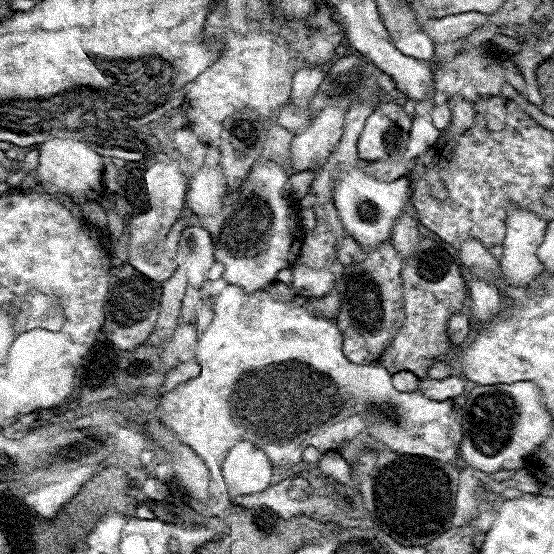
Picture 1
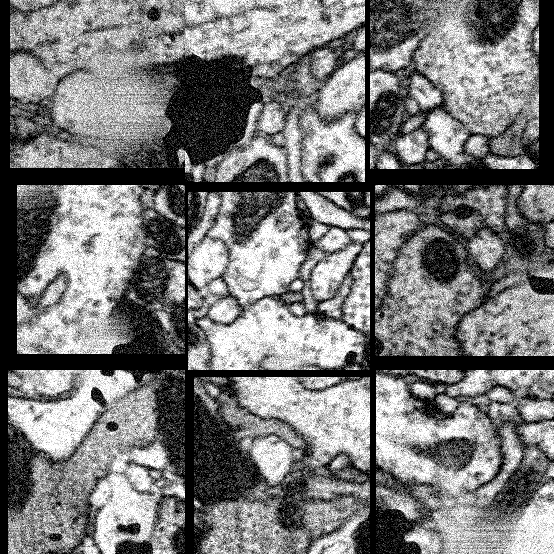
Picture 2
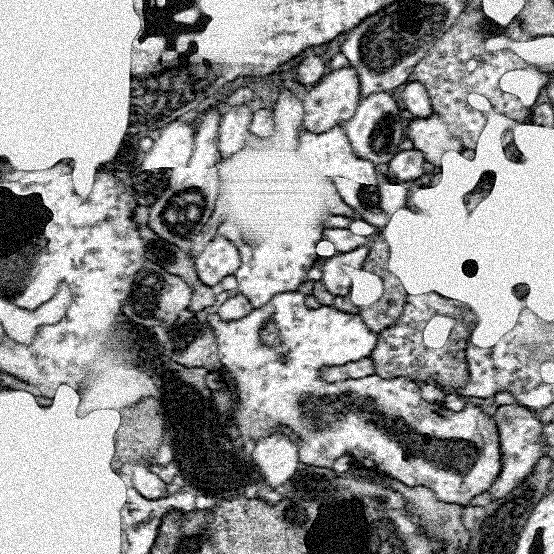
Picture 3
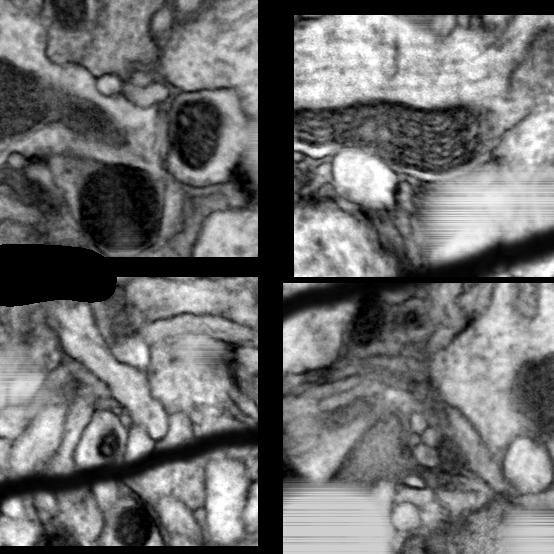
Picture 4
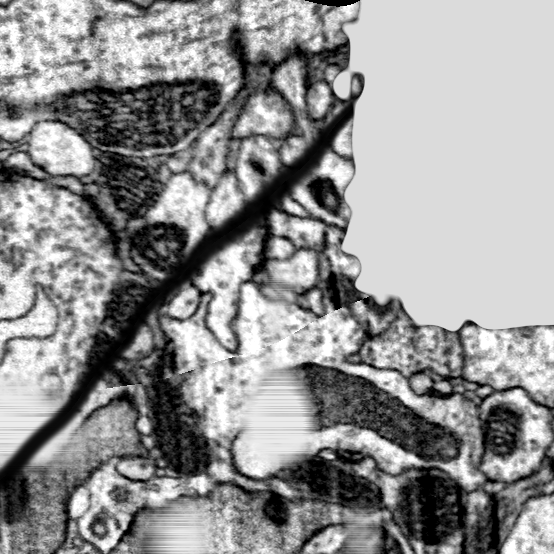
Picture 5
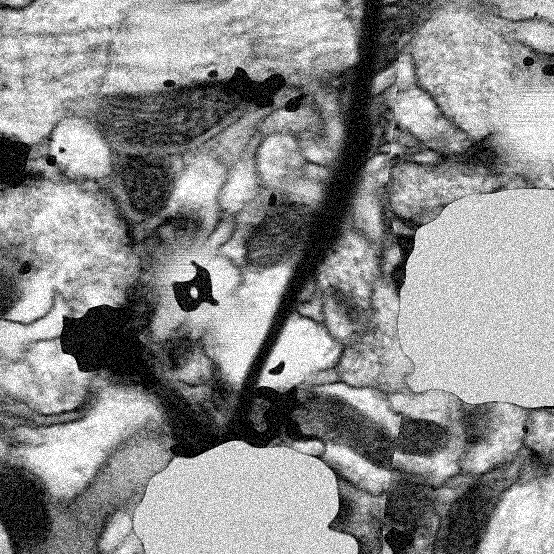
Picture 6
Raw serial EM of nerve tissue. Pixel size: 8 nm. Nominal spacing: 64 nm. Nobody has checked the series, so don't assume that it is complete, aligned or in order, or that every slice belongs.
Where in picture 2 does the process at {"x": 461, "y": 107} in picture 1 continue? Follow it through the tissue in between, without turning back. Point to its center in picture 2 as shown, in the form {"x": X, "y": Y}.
{"x": 478, "y": 146}

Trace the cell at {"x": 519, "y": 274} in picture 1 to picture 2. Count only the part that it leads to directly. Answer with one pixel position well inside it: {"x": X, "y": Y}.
{"x": 540, "y": 200}

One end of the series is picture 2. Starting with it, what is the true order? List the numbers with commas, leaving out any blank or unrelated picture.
2, 3, 6, 5, 4, 1

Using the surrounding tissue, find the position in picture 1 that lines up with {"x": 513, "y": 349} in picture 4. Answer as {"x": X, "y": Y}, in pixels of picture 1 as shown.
{"x": 236, "y": 359}

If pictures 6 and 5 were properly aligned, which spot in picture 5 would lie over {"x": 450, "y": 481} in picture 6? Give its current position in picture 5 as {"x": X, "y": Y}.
{"x": 476, "y": 490}

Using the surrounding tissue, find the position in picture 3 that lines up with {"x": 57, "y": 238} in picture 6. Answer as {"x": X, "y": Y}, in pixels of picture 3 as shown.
{"x": 61, "y": 223}

